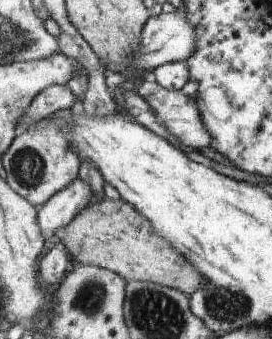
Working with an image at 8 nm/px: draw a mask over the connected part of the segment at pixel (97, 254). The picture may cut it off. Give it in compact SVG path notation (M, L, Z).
M96 198L65 226L61 244L69 250L75 264L110 269L123 276L128 283L150 281L181 290L187 295L194 294L209 283L183 254L154 230L148 218L122 198Z

